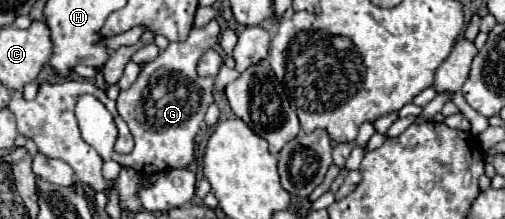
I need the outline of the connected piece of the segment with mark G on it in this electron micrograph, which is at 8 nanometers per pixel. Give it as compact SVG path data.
M216 19L203 29L193 29L183 43L171 43L157 59L145 63L137 81L119 93L117 111L129 125L135 147L131 153L112 155L112 160L141 175L151 175L169 167L185 167L195 159L193 137L199 131L207 105L213 101L213 79L199 77L195 65L218 42L220 33Z

